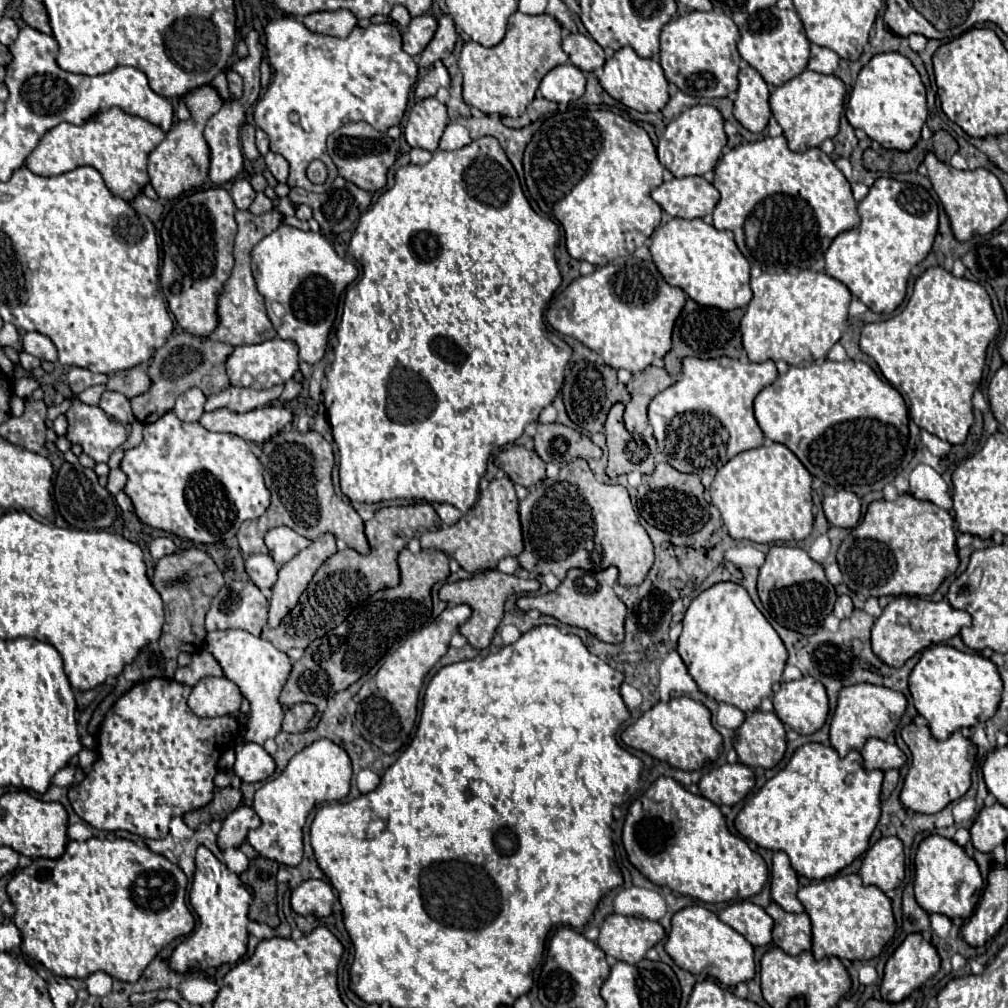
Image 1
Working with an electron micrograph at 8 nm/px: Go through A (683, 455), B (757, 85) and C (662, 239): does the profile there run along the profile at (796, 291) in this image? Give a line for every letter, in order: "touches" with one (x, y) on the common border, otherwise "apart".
A: touches (758, 362)
B: apart
C: touches (752, 294)

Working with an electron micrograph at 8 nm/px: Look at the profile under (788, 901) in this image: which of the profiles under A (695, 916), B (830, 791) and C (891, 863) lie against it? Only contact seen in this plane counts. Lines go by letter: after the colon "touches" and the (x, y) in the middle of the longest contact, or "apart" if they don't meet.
A: apart
B: touches (788, 860)
C: apart

